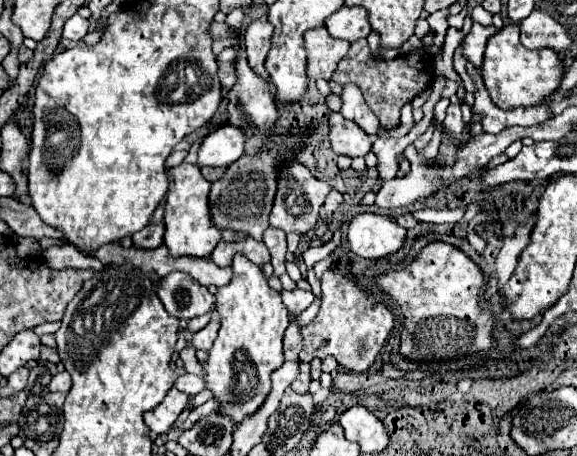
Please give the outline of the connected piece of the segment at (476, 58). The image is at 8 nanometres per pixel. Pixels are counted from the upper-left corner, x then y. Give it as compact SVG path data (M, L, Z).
M472 23L470 33L464 37L462 41L462 55L468 63L472 63L476 69L482 67L482 59L484 59L484 49L488 39L496 33L496 27L484 27L480 23Z

